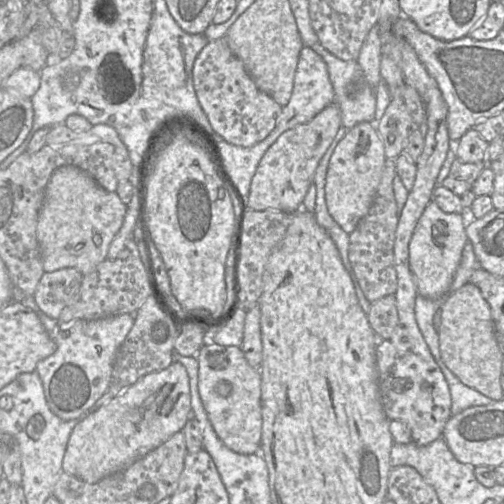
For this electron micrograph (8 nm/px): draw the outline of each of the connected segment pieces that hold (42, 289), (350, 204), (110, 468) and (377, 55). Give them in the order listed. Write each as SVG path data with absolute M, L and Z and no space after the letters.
M75 268L45 272L32 295L39 311L58 319L63 309L77 296L83 277Z
M361 122L350 129L336 146L328 166L325 202L330 216L350 234L368 213L385 168L387 157L383 140L372 122Z
M180 362L146 374L108 404L86 415L74 427L63 459L64 472L96 483L121 472L181 432L193 418L189 376Z
M376 24L367 34L357 58L366 81L373 88L377 87L382 81L380 73L381 56L382 44L378 25Z

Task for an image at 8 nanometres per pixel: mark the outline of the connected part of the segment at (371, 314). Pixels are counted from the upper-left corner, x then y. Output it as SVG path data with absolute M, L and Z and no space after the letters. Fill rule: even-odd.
M394 294L373 302L367 312L367 318L379 340L390 338L398 323L398 312Z

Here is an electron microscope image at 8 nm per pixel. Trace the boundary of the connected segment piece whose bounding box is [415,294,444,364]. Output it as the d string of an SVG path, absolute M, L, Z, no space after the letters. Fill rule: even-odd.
M417 295L415 300L415 319L418 328L437 364L443 363L439 349L438 334L434 325L434 315L440 305L442 298L429 299L421 295Z

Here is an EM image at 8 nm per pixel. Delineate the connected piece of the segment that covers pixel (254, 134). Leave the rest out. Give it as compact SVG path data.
M226 36L211 40L201 50L193 66L193 84L199 104L206 114L212 131L229 144L251 147L264 140L275 128L282 106L261 91L250 78L243 63L233 54Z

